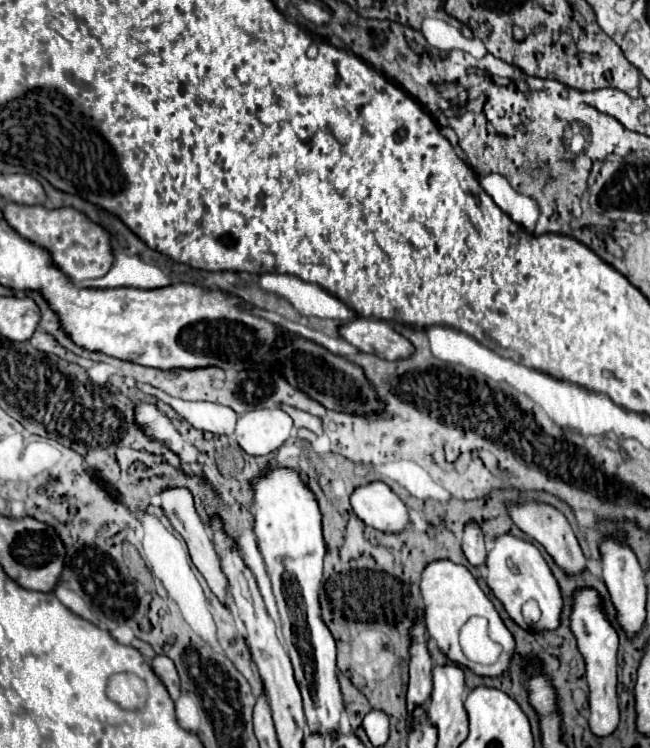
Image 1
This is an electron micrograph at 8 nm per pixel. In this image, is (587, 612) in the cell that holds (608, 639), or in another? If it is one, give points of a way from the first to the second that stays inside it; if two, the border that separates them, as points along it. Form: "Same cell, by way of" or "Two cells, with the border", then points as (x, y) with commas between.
Same cell, by way of (612, 637)

